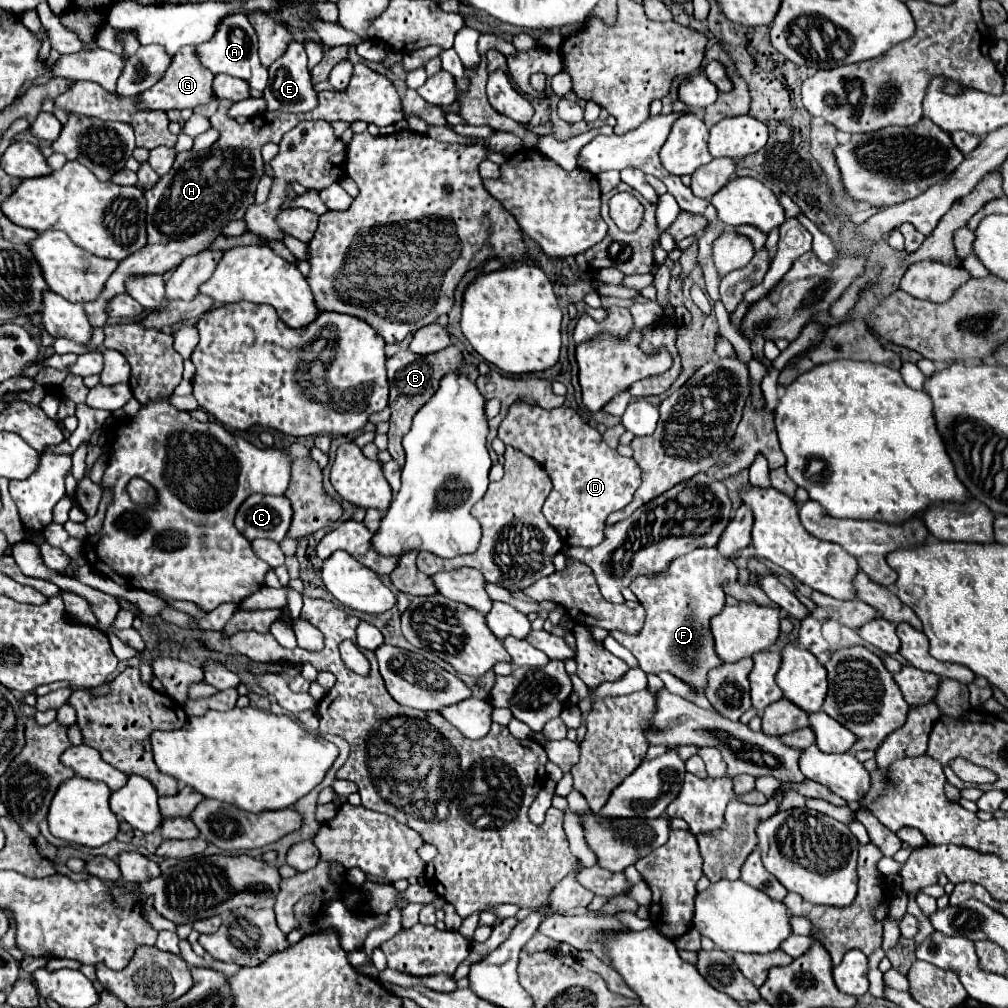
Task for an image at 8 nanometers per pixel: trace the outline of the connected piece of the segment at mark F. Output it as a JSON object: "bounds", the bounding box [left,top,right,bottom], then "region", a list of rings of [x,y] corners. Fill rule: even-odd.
{"bounds":[609,548,737,692],"region":[[[699,548],[677,558],[661,576],[639,576],[629,584],[629,588],[645,608],[645,626],[635,636],[627,636],[619,630],[611,630],[609,636],[633,652],[645,674],[671,672],[693,690],[705,692],[707,672],[723,664],[715,652],[709,628],[709,620],[725,608],[725,594],[721,588],[723,580],[737,580],[737,566],[715,548]]]}

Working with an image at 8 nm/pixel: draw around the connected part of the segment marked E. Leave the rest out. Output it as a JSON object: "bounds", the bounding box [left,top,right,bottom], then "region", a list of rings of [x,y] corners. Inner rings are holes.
{"bounds":[263,42,319,112],"region":[[[291,42],[287,54],[283,54],[283,58],[277,58],[271,66],[269,66],[269,82],[267,88],[263,90],[263,98],[267,102],[267,110],[279,110],[279,112],[311,112],[319,102],[317,102],[317,92],[313,90],[313,82],[311,82],[311,74],[307,70],[307,54],[303,44],[299,42]]]}

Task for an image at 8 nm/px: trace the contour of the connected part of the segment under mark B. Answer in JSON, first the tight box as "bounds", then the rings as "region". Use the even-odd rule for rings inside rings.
{"bounds":[387,346,463,464],"region":[[[447,346],[445,350],[439,350],[435,354],[427,354],[427,356],[419,356],[413,354],[409,350],[401,350],[395,356],[387,358],[387,376],[389,376],[389,384],[391,384],[391,396],[389,396],[389,408],[391,408],[391,428],[389,428],[389,454],[393,456],[395,462],[403,464],[405,462],[405,452],[401,446],[401,438],[407,434],[407,430],[411,428],[411,418],[415,416],[415,412],[431,398],[431,394],[435,394],[435,390],[439,388],[439,378],[443,378],[443,374],[461,368],[463,358],[461,352],[455,346]]]}

